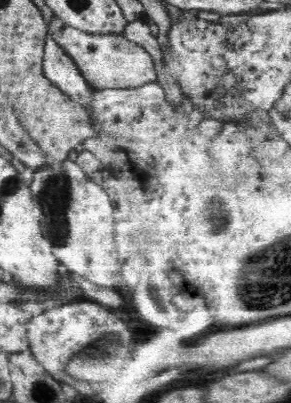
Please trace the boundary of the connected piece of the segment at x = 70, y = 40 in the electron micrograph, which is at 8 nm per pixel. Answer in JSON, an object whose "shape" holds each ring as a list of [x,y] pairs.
{"shape":[[[61,18],[49,22],[49,37],[76,63],[80,73],[96,90],[132,89],[156,81],[152,56],[135,42],[124,36],[97,36],[68,26]]]}

